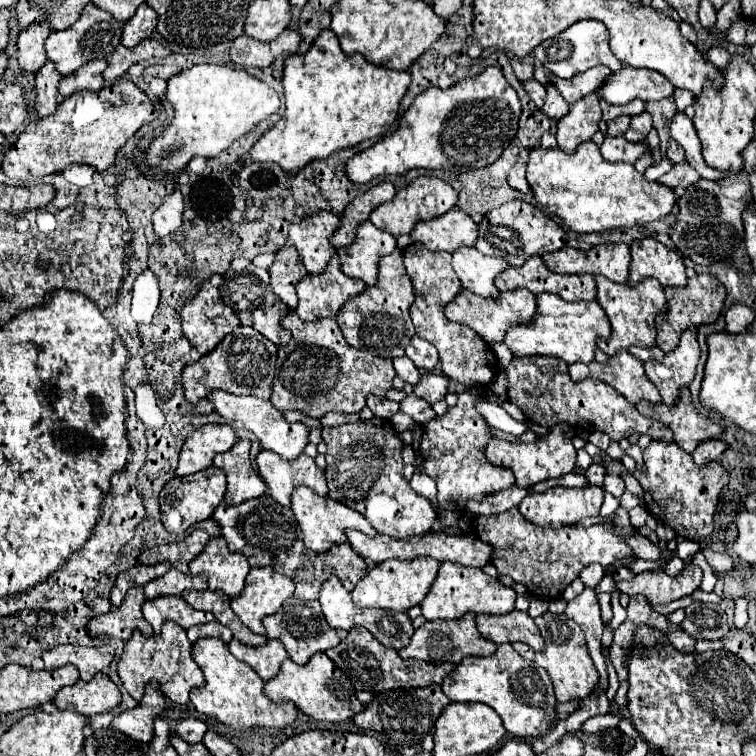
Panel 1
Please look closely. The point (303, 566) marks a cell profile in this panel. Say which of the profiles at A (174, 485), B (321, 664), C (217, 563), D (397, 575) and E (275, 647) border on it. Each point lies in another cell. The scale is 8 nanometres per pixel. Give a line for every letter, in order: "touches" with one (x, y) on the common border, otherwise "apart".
A: touches (215, 508)
B: apart
C: touches (235, 552)
D: touches (359, 580)
E: apart

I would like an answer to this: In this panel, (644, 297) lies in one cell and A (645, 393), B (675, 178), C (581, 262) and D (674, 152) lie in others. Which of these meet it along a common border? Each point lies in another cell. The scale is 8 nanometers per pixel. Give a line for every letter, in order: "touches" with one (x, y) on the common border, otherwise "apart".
A: touches (619, 351)
B: apart
C: touches (610, 279)
D: apart

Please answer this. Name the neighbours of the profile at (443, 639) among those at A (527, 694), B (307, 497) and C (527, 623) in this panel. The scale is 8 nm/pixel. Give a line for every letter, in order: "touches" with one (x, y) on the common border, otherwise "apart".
A: touches (476, 656)
B: apart
C: touches (481, 633)

